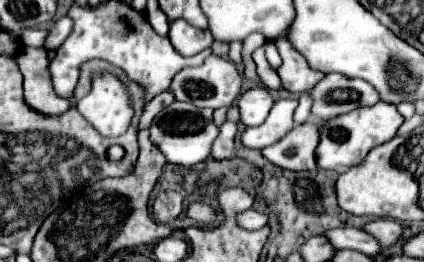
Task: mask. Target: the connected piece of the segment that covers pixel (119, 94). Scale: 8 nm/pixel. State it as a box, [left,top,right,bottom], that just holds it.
[77,72,135,136]

